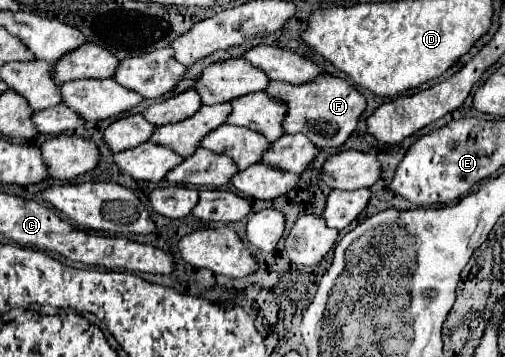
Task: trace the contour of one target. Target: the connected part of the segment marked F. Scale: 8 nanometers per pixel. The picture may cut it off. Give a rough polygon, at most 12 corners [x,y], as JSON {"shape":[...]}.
{"shape":[[334,74],[312,84],[272,80],[284,132],[318,148],[342,146],[366,98]]}

